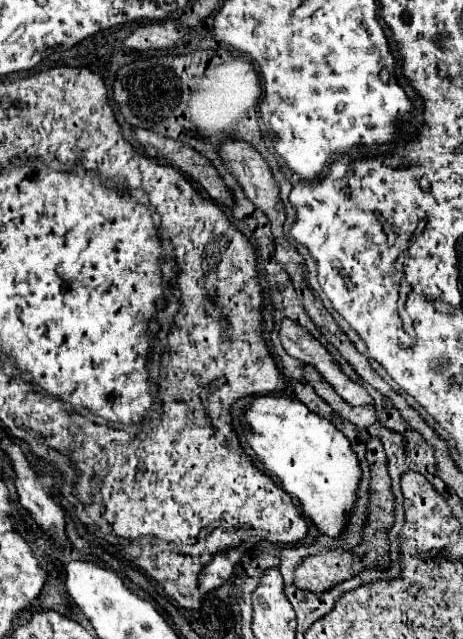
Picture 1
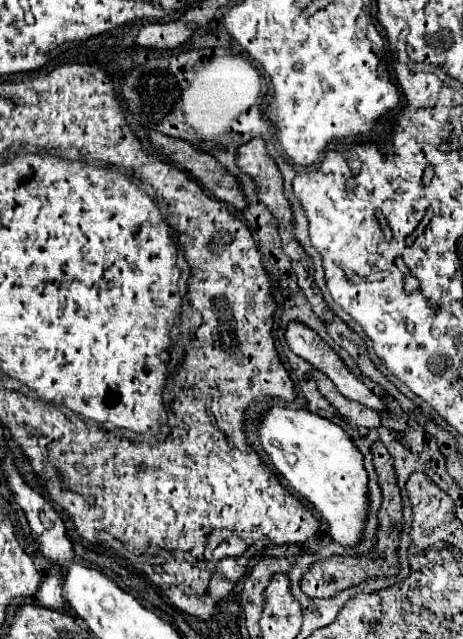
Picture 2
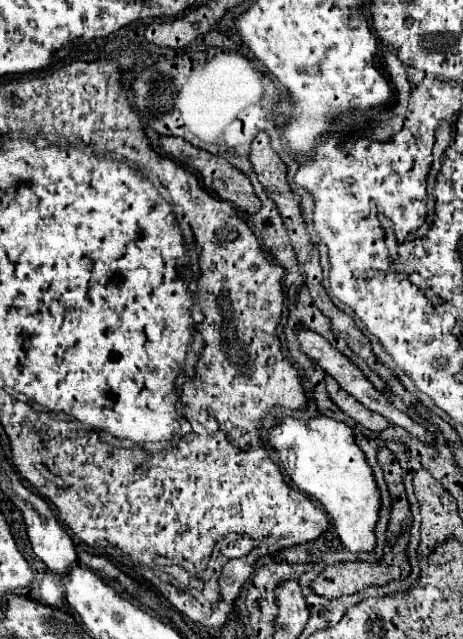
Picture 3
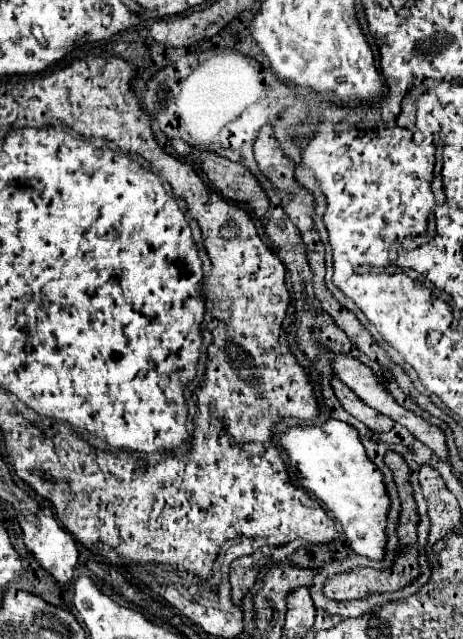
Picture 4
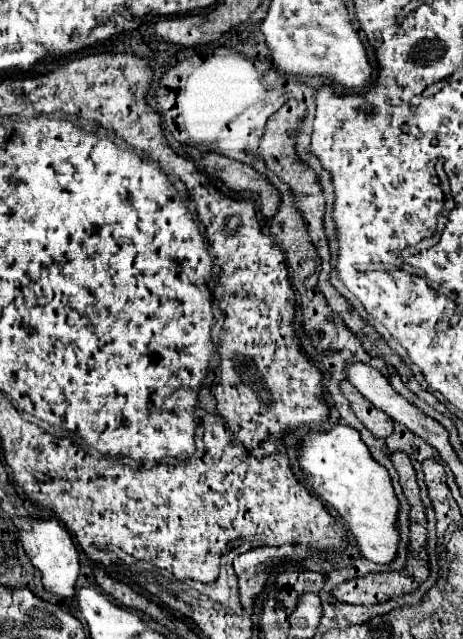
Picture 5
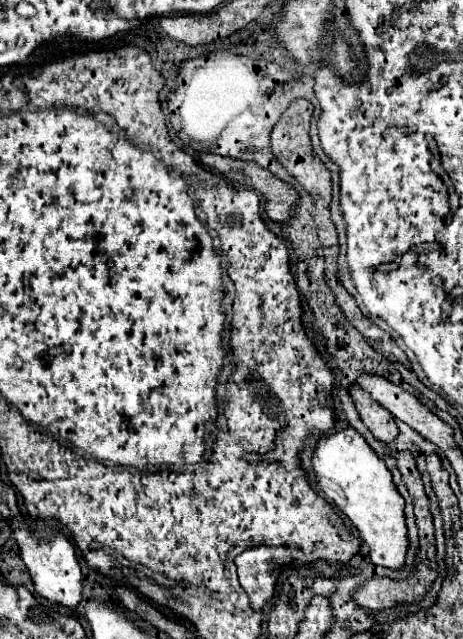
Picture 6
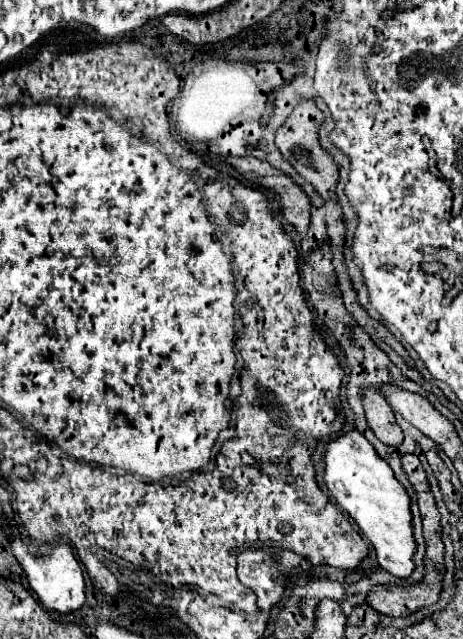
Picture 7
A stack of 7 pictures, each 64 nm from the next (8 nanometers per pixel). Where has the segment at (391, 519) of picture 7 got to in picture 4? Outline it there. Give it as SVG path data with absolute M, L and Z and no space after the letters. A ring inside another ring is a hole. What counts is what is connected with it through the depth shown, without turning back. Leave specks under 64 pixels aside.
M334 418L320 426L290 426L282 434L282 448L298 472L298 484L322 500L342 524L350 550L372 560L382 560L390 500L382 482L382 472L368 460L356 428Z

